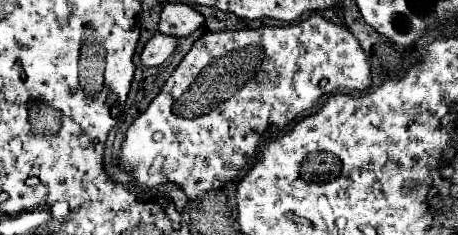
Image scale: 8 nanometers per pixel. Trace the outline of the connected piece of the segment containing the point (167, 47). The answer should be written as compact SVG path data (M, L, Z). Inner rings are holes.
M156 33L144 47L144 51L140 53L140 61L146 67L156 67L162 65L178 47L178 39L170 37L170 35L162 35Z

